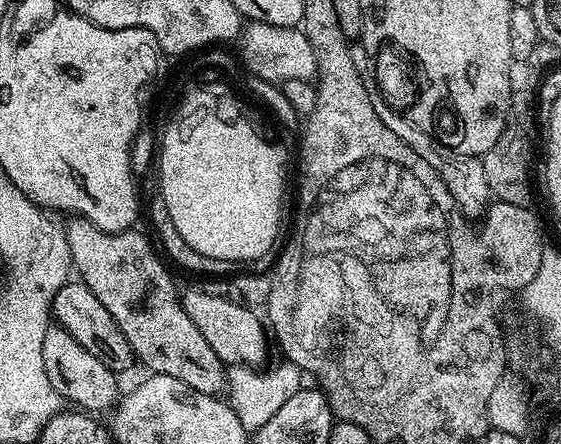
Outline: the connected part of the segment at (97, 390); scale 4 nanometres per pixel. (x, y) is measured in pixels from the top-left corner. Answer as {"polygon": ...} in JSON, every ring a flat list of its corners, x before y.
{"polygon":[[59,325,49,326,46,337,42,337,42,365,46,365,46,377,50,377,50,385,60,394,61,400,68,399,73,408,85,413,97,413,96,411,107,412,115,408,118,402,116,395,117,372,112,371,94,353,82,349,78,341,68,330]]}

